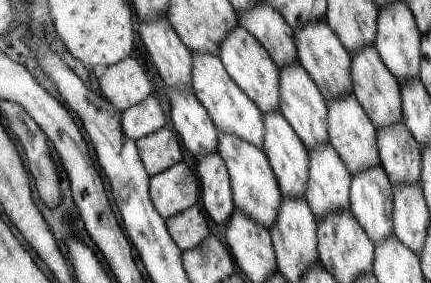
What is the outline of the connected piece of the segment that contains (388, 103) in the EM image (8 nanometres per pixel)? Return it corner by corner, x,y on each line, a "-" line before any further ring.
376,45
360,48
352,52
353,93
361,102
366,113
377,129
400,124
404,118
404,102
401,99
401,86
397,77
381,60

